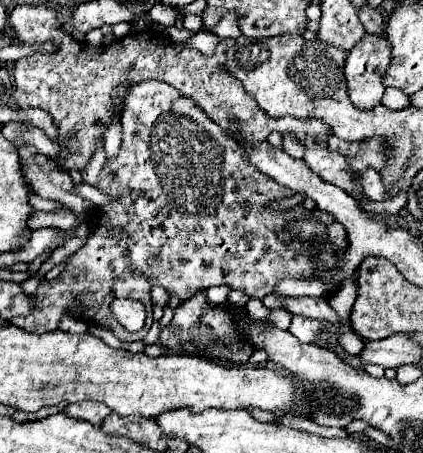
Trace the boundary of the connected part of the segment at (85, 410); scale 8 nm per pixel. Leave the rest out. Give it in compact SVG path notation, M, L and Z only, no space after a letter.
M78 403L78 405L68 405L64 409L64 413L68 417L88 421L88 423L100 428L104 417L110 413L110 409L106 405L100 405L100 403Z

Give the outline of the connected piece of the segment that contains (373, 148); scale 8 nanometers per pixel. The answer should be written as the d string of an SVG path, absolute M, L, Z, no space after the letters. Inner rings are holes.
M368 139L364 141L360 153L356 153L354 157L346 157L348 169L352 173L358 173L366 167L374 167L376 171L380 171L384 167L386 155L384 155L384 139Z

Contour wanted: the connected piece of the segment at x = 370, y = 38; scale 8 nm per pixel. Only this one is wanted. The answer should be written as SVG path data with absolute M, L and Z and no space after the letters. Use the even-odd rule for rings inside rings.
M364 35L348 53L344 75L348 95L356 109L368 111L382 101L382 75L390 63L390 47L380 35Z

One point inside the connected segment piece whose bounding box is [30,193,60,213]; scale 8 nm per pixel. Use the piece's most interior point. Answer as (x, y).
(38, 203)

